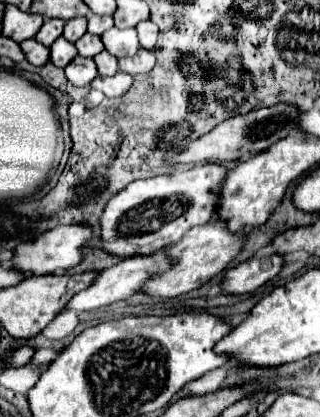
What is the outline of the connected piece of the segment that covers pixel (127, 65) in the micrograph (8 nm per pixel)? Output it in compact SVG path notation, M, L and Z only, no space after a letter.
M140 48L140 50L136 52L136 56L118 60L118 66L120 66L122 72L126 72L126 74L130 74L130 76L136 76L136 74L146 74L146 72L150 72L150 70L154 68L154 62L156 62L154 52Z

